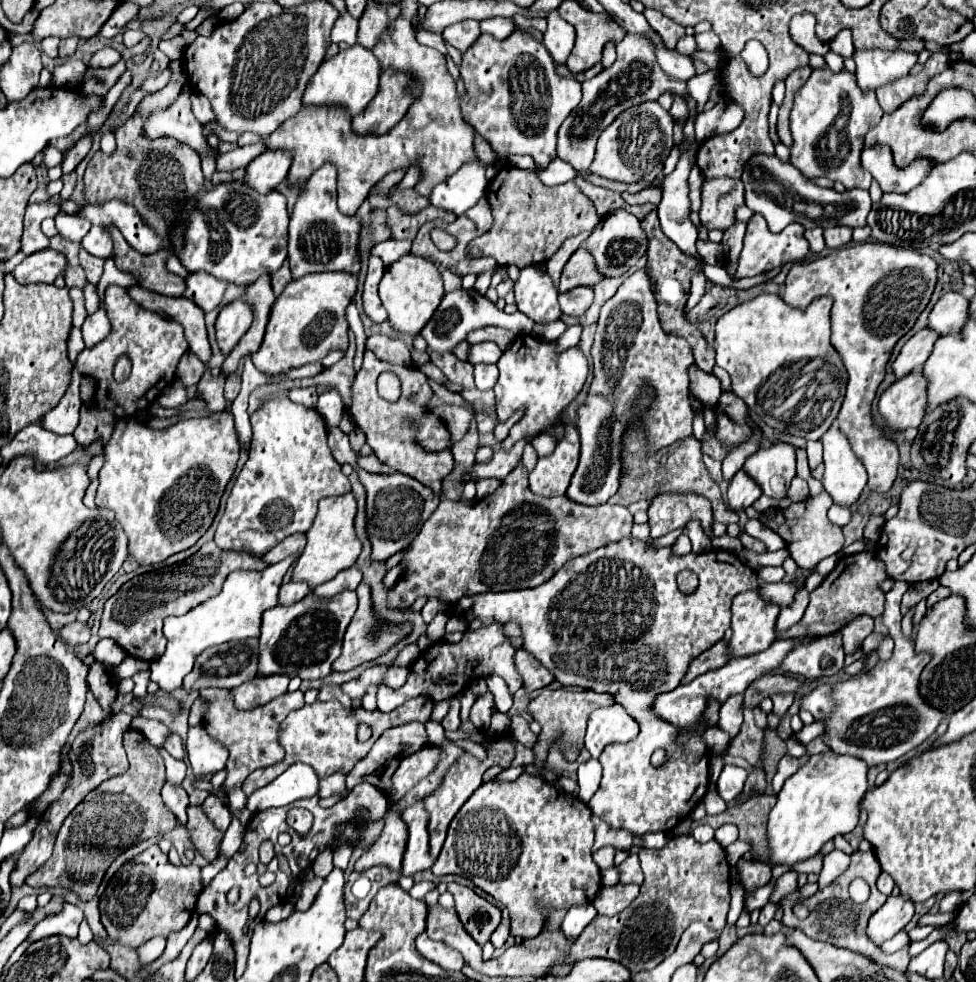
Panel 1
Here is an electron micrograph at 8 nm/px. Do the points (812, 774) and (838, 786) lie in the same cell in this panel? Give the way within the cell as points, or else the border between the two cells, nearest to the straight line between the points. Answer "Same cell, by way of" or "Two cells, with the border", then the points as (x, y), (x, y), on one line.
Same cell, by way of (823, 783)

